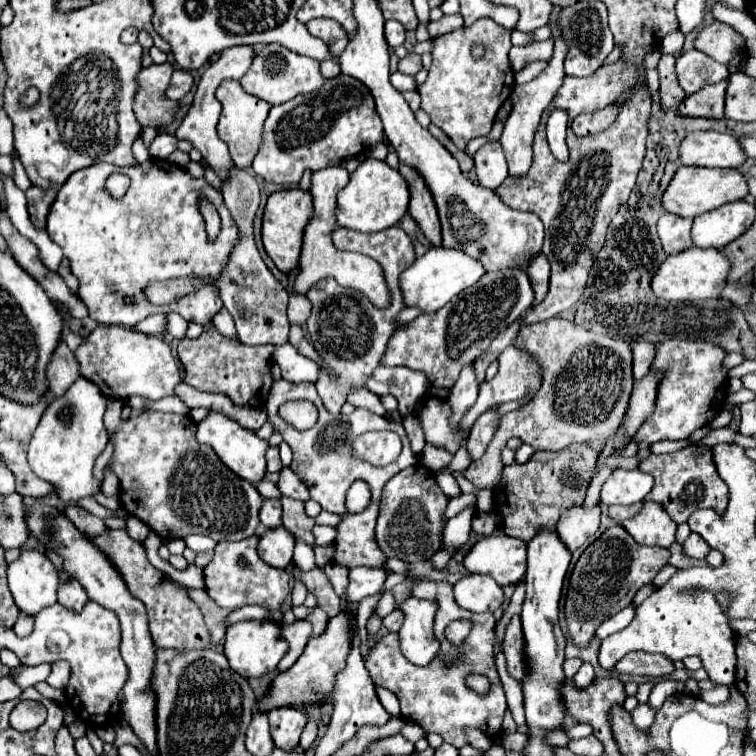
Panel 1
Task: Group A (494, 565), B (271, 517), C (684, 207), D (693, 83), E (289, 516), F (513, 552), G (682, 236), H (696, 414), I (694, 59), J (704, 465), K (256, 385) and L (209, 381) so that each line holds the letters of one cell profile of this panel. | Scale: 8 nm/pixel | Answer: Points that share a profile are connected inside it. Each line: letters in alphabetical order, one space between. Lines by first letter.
A F
B
C
D I
E
G
H
J
K L

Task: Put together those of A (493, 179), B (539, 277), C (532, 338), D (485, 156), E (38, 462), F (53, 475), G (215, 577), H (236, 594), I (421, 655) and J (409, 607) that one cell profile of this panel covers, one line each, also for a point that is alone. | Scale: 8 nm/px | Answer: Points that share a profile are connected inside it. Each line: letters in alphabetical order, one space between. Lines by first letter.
A D
B
C
E F
G H
I J

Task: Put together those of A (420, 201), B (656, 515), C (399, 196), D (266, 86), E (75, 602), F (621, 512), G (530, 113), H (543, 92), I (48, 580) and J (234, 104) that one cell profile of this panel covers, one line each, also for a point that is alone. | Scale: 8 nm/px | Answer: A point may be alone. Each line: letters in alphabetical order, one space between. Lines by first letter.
A
B
C
D
E
F
G H
I
J

